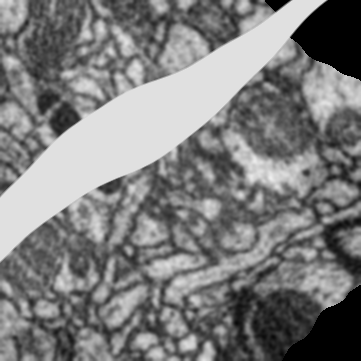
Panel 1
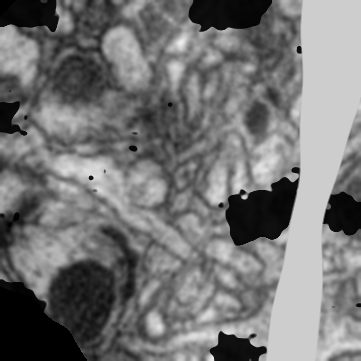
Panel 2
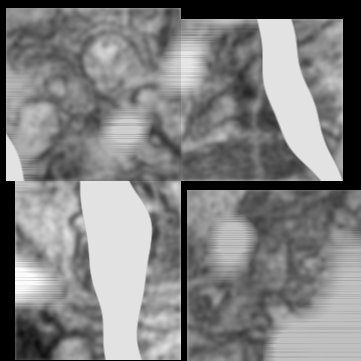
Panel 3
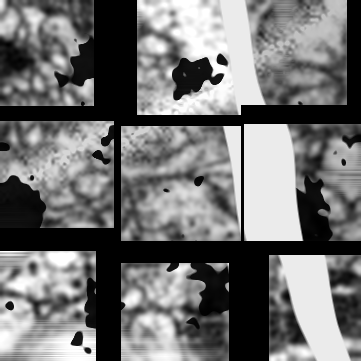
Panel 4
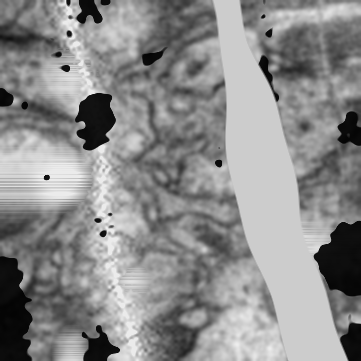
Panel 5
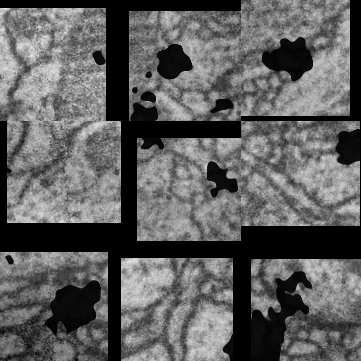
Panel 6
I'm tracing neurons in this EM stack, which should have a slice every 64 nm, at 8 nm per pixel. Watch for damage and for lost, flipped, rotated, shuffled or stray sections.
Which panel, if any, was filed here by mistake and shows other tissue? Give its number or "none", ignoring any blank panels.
none

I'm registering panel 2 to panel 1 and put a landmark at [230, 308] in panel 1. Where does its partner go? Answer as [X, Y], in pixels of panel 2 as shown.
[141, 277]

